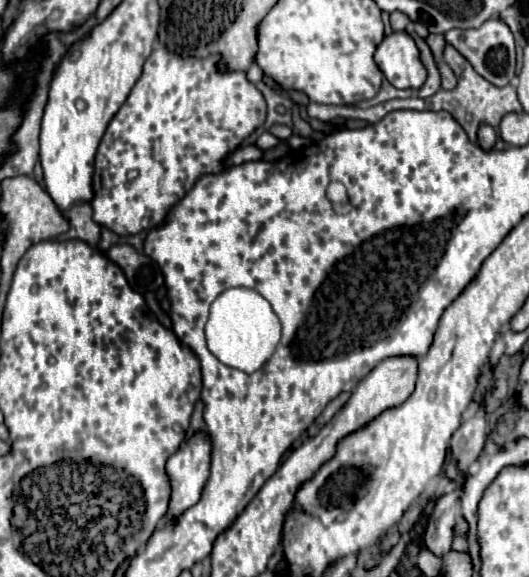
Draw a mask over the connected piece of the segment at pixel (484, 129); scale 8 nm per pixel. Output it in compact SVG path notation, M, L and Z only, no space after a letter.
M482 124L480 130L478 130L478 144L480 144L486 152L490 152L490 150L494 148L494 144L496 144L496 132L494 132L494 128Z

